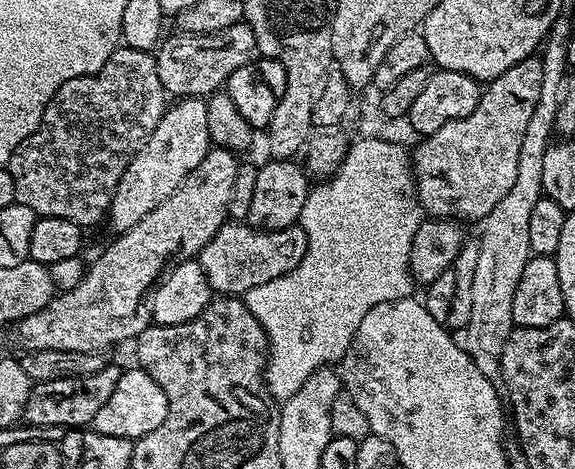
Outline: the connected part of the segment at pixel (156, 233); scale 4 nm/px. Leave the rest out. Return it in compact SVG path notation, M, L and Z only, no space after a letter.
M210 148L203 163L199 163L199 167L195 167L195 171L191 171L191 175L183 179L175 195L163 199L163 203L159 203L159 207L155 207L151 215L139 219L139 223L135 223L131 231L116 234L112 238L114 241L102 251L101 258L86 268L79 287L71 287L71 291L66 293L57 293L53 301L43 307L43 311L35 311L35 315L27 315L22 321L16 322L17 341L22 345L22 350L101 353L108 345L117 345L120 341L132 342L137 338L152 322L153 307L147 298L170 262L196 258L201 249L207 247L207 243L211 243L211 239L215 239L217 232L229 221L231 186L235 183L238 164L238 154L229 149Z

